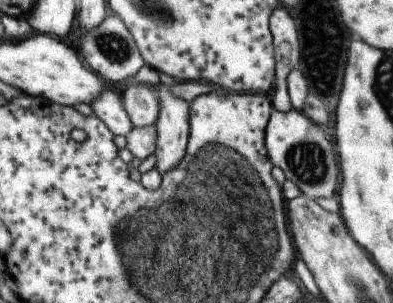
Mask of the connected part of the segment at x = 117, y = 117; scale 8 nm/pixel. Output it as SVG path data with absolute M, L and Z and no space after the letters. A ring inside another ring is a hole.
M106 89L105 93L89 106L93 116L99 118L114 136L125 137L133 129L122 108L121 97L116 95L115 91Z

